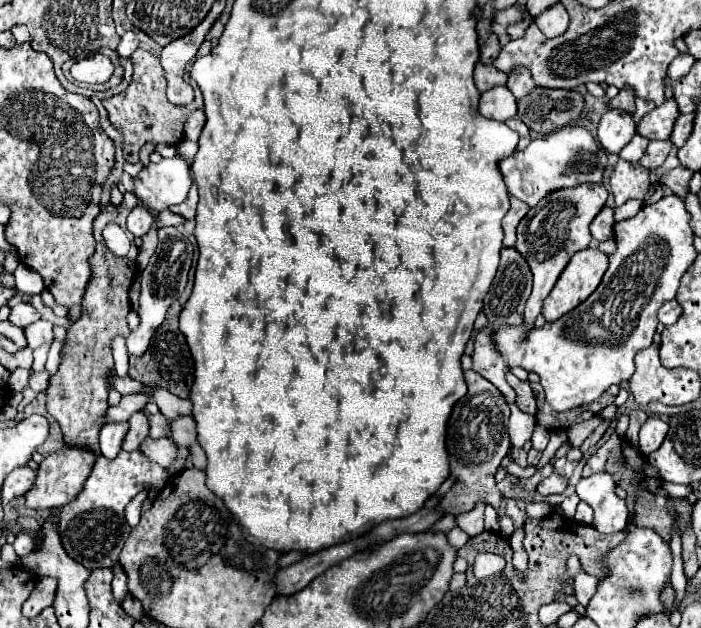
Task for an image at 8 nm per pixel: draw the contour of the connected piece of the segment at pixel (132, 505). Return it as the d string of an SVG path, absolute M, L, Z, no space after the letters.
M149 489L137 494L125 508L126 522L130 527L138 525L141 517L141 507L145 499L148 497Z

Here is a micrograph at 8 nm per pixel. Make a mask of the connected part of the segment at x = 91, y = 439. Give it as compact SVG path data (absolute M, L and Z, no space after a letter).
M124 192L120 206L108 204L94 218L94 238L96 250L90 256L90 282L82 298L82 316L68 328L66 342L62 346L62 362L58 372L50 376L50 386L46 390L46 410L54 416L62 428L64 440L68 446L88 446L96 450L98 456L98 432L104 426L104 412L108 408L108 374L114 368L112 360L112 338L114 334L128 336L130 328L126 324L126 314L130 312L128 290L136 278L136 256L138 248L130 250L124 258L114 256L102 238L102 228L108 222L124 222L132 208L138 204L132 192Z

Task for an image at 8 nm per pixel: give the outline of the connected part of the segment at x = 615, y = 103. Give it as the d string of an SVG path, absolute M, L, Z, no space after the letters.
M620 90L618 96L608 102L608 110L626 110L628 114L634 114L634 94L630 94L630 90Z

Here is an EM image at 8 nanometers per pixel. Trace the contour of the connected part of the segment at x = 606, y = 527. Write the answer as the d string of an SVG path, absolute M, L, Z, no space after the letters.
M592 474L590 478L582 478L576 486L578 498L588 502L594 510L591 525L602 534L616 534L626 526L628 508L626 502L616 496L614 488L610 474Z

